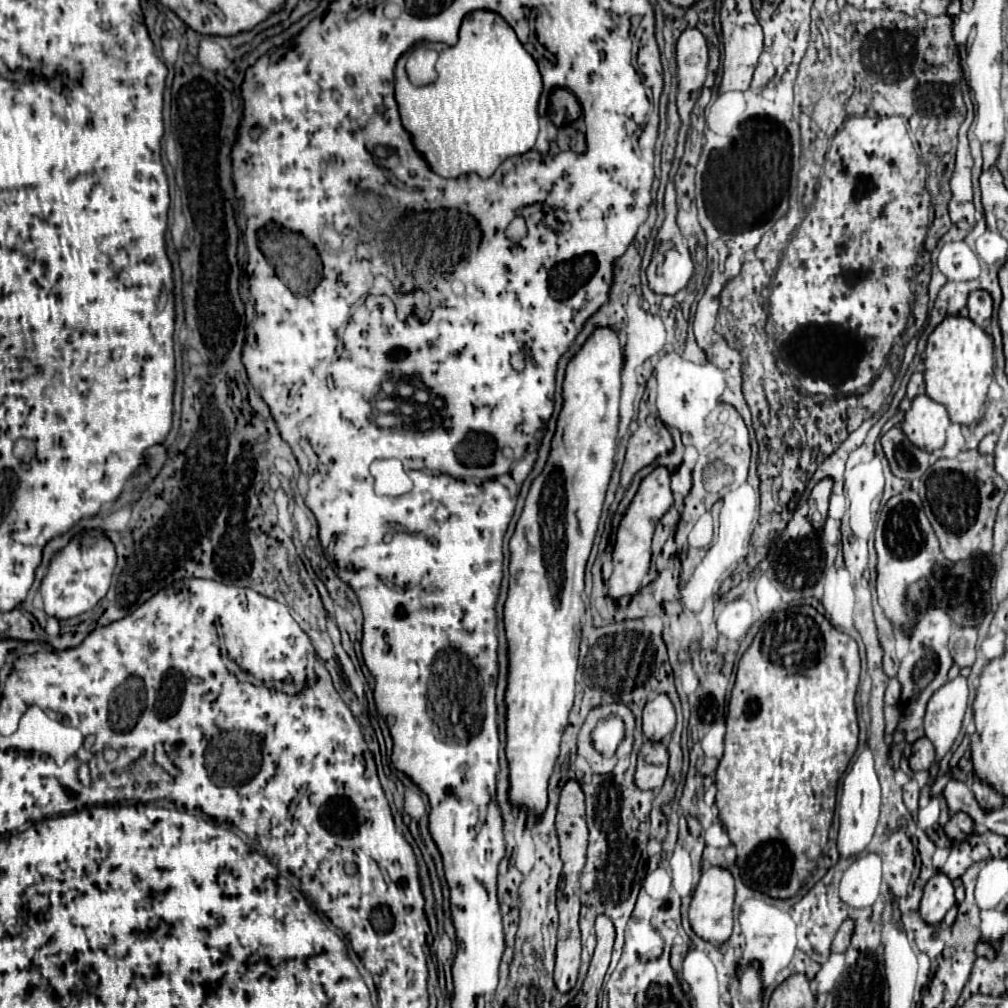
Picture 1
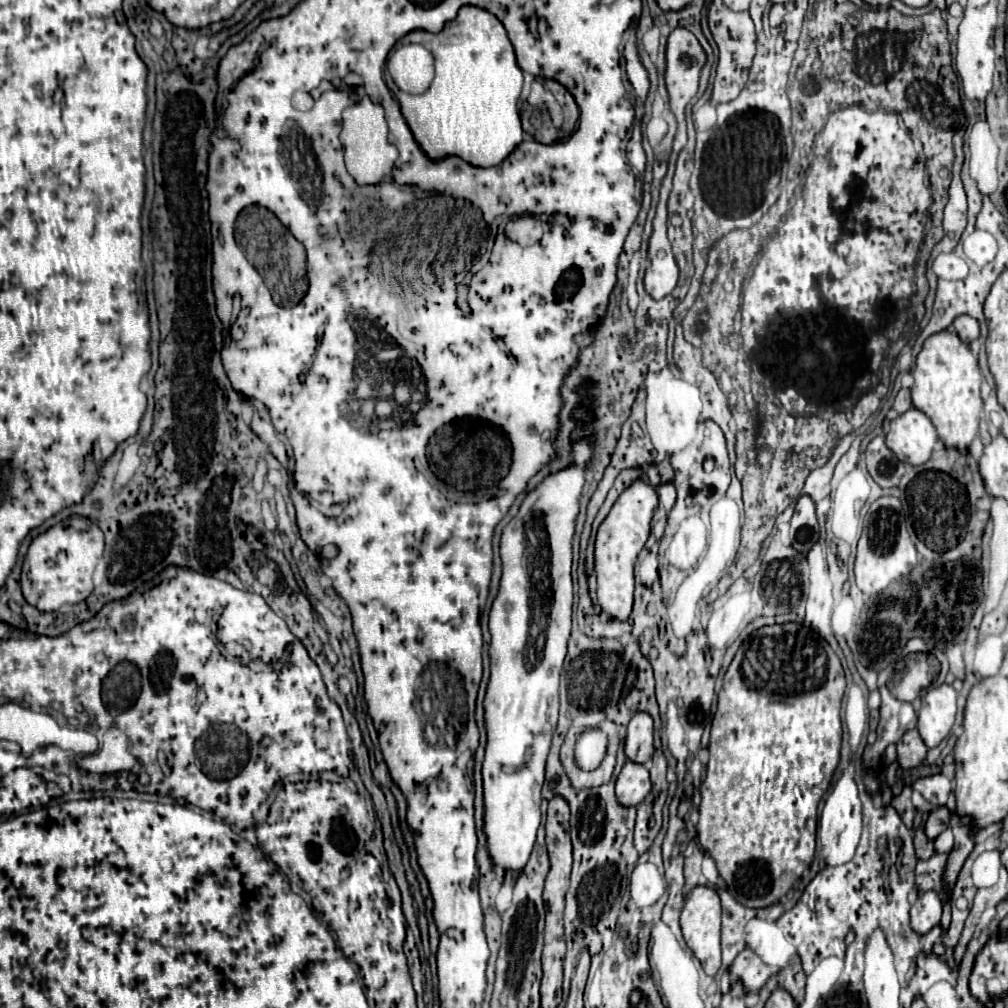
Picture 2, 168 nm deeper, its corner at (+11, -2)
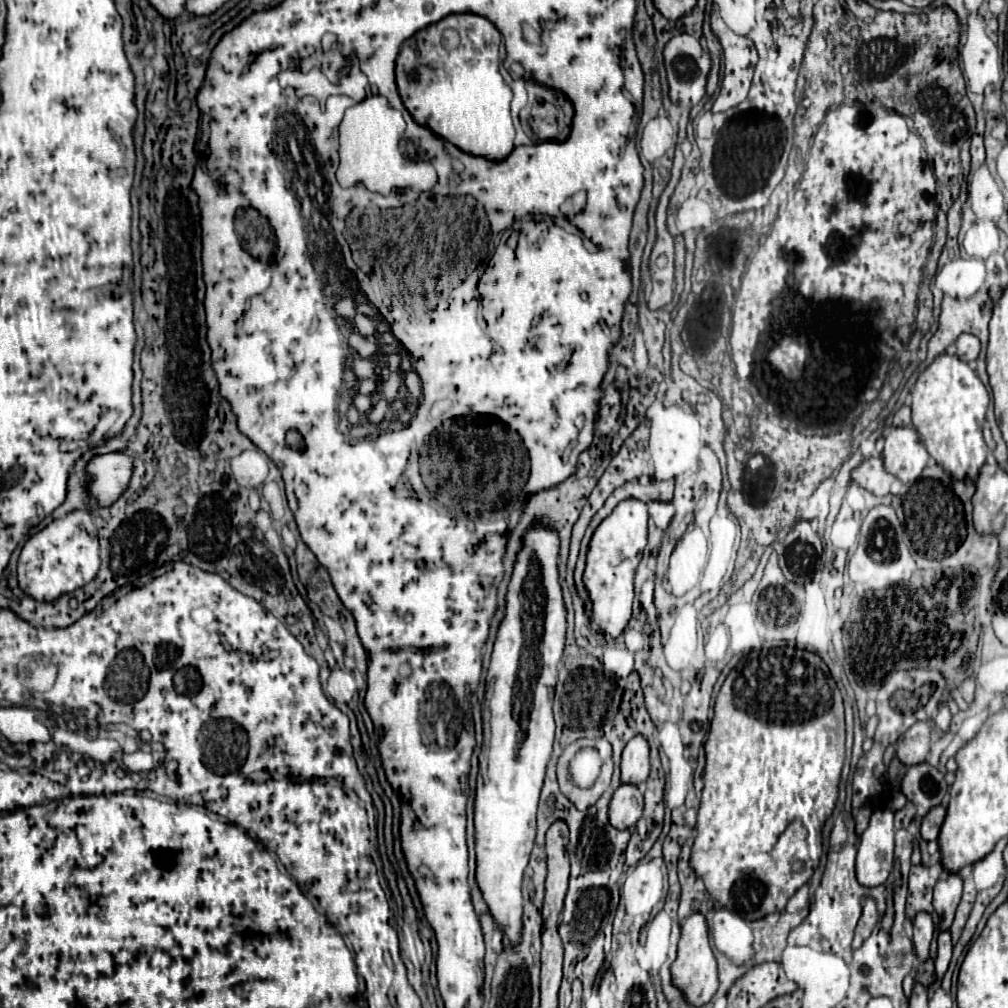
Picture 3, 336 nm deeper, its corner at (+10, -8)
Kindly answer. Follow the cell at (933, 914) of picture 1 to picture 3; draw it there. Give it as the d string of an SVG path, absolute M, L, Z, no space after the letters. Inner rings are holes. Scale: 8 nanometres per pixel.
M917 913L913 919L913 947L921 961L929 957L929 945L935 935L935 925L929 913Z

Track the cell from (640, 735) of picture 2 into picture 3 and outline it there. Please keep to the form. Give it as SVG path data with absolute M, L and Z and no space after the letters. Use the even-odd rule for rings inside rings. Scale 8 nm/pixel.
M633 737L621 757L621 781L641 785L649 775L649 743L645 737Z

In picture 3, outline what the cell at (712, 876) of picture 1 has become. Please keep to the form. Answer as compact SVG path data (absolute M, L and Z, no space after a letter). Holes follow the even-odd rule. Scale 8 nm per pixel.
M693 913L691 917L685 919L685 923L681 925L681 939L679 939L679 951L677 951L677 959L671 965L671 973L673 973L673 983L683 989L687 1001L691 1005L705 1005L711 1001L711 997L715 995L719 981L717 981L717 961L709 943L709 923L707 917L703 913Z

